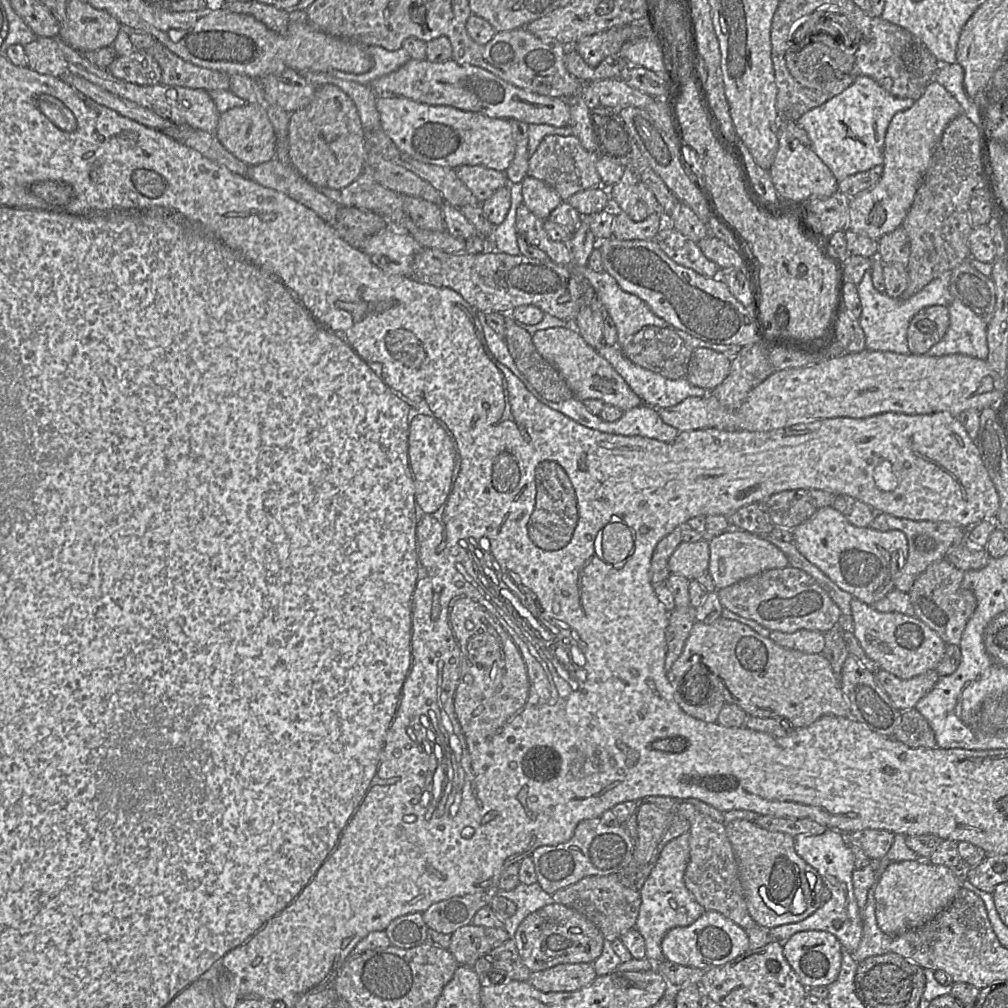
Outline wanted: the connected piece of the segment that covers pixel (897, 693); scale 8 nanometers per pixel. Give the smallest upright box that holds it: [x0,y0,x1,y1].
[875,670,940,711]

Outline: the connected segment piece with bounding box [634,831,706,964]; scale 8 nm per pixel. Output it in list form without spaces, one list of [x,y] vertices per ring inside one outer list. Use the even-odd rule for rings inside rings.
[[[688,831],[664,846],[655,866],[639,890],[641,904],[634,928],[644,939],[645,958],[654,964],[666,961],[661,949],[665,934],[673,928],[689,926],[706,911],[695,901],[684,883],[684,873],[689,861],[689,838]]]

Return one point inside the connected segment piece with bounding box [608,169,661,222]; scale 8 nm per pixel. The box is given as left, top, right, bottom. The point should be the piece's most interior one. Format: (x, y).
(634, 198)

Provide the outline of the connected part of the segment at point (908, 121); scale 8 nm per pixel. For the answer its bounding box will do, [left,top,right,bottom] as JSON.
[849,82,963,240]

